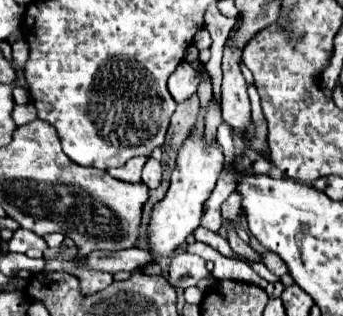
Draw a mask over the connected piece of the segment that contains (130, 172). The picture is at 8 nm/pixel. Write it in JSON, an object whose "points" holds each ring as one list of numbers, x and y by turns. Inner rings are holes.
{"points":[[136,157,136,159,130,159,128,163,124,163,122,167,114,167,114,169,108,169,108,173,120,181,128,181,128,183,140,183,140,173,142,173,142,167,144,163,148,161,148,157]]}

